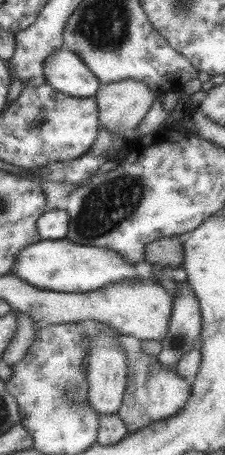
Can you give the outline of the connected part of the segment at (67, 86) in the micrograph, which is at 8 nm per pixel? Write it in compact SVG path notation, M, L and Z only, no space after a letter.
M65 48L46 57L42 64L45 84L67 97L93 98L100 82L84 63Z

